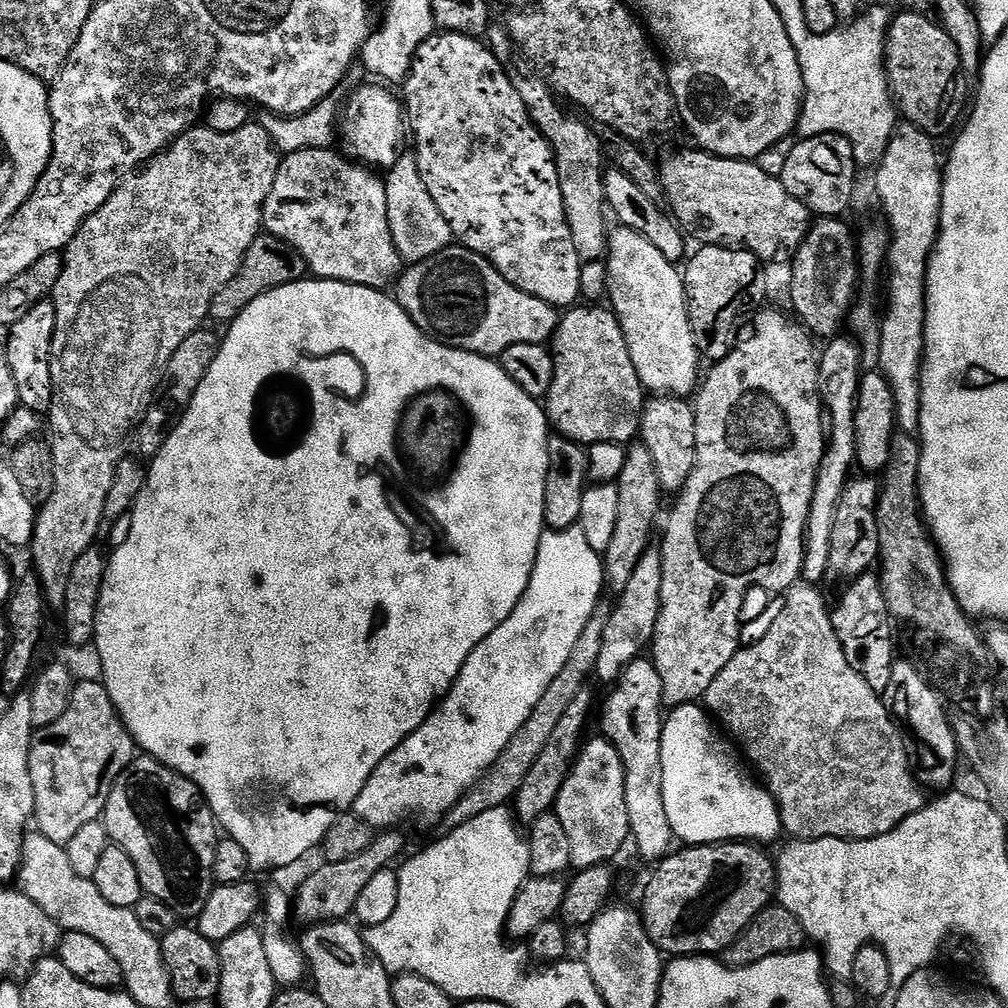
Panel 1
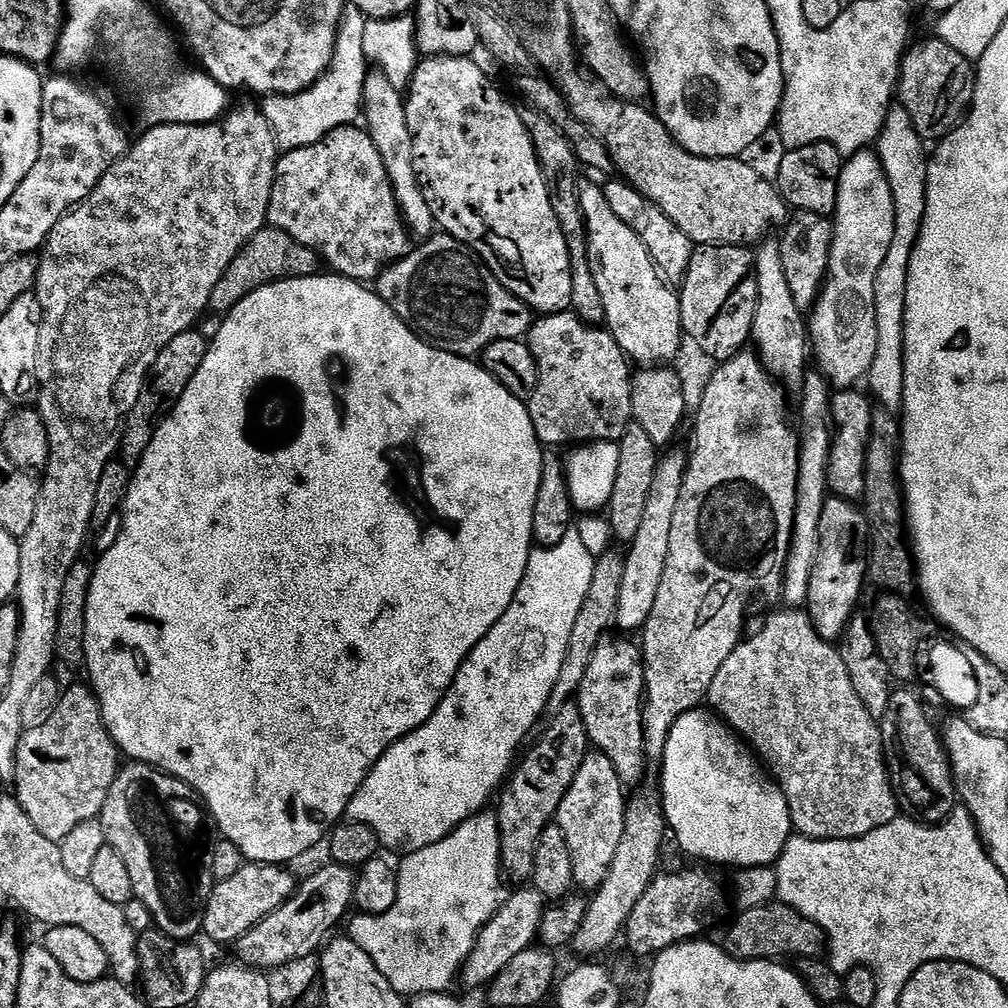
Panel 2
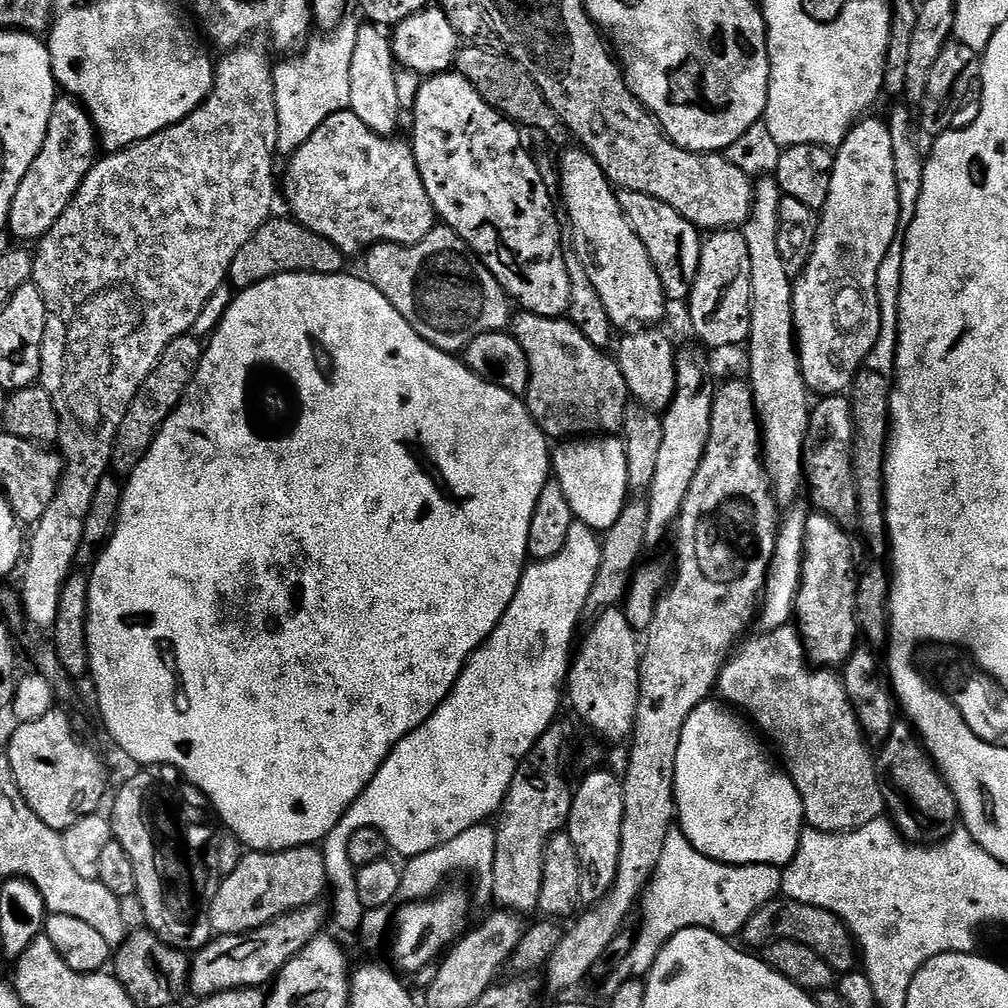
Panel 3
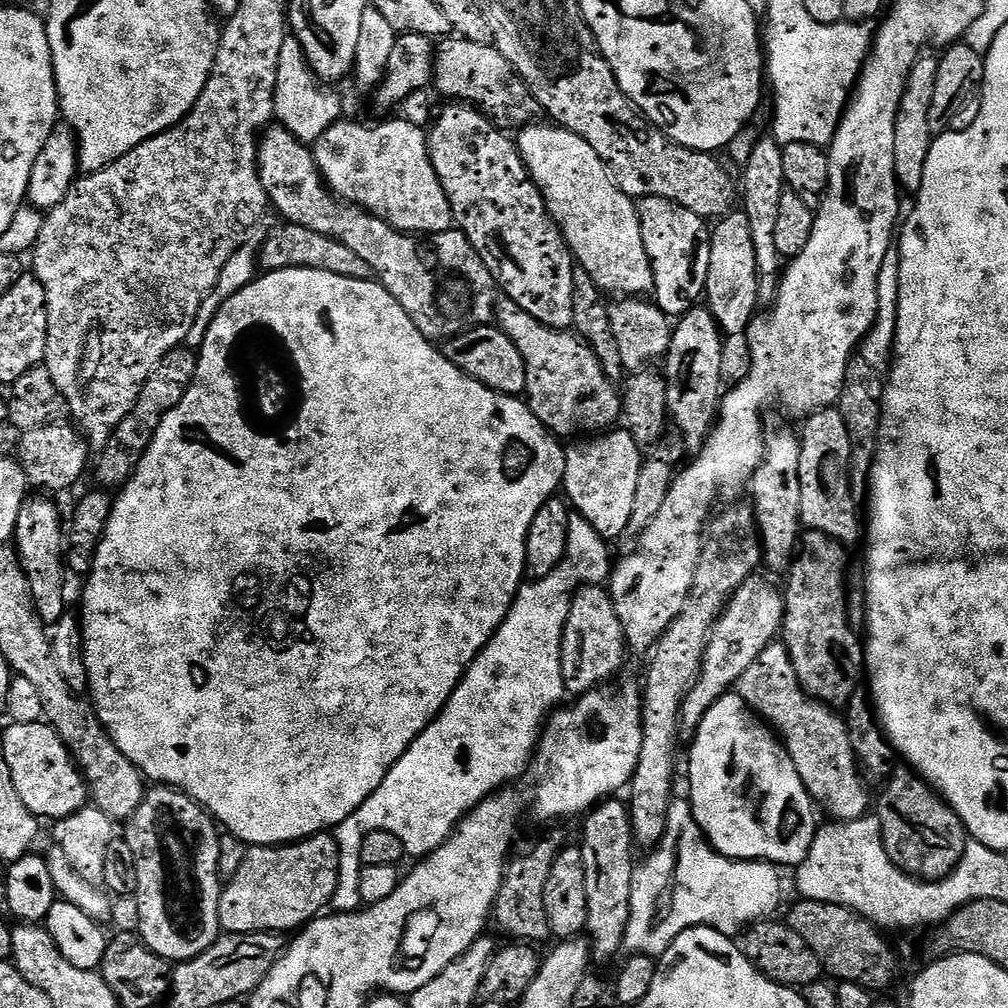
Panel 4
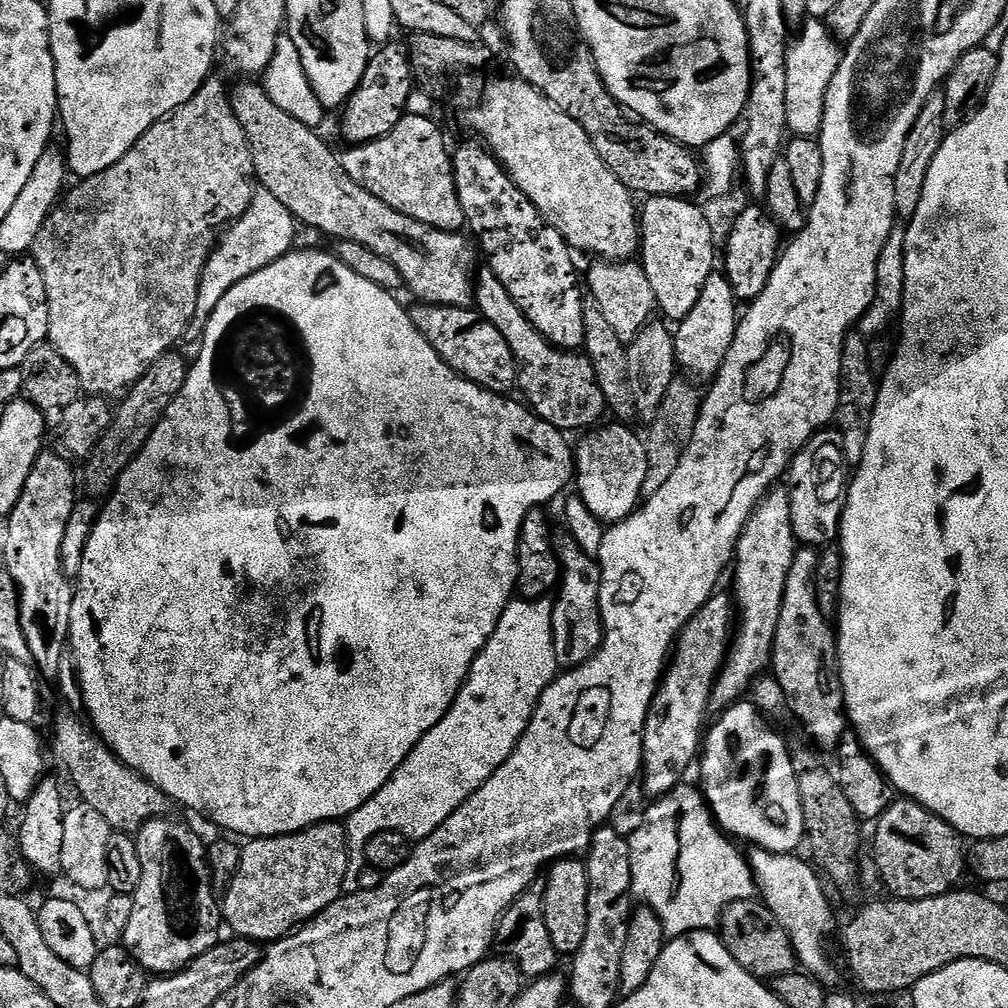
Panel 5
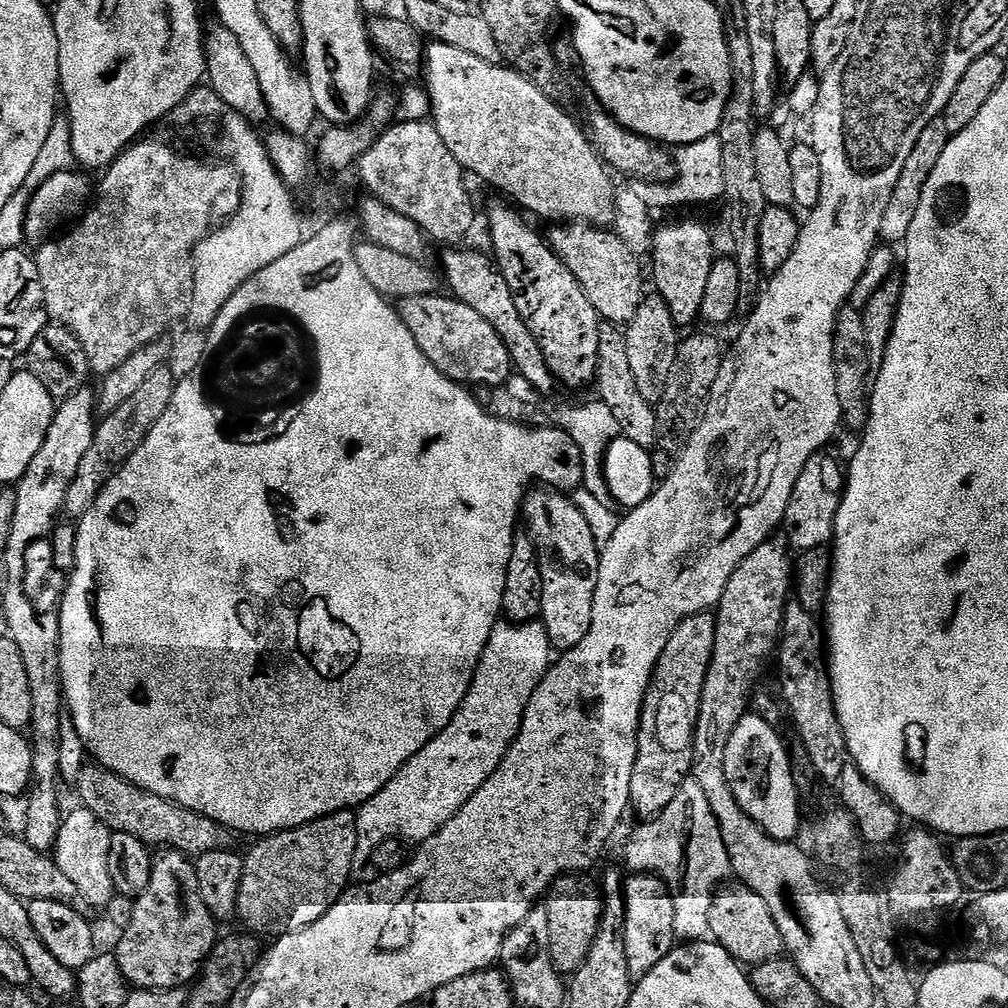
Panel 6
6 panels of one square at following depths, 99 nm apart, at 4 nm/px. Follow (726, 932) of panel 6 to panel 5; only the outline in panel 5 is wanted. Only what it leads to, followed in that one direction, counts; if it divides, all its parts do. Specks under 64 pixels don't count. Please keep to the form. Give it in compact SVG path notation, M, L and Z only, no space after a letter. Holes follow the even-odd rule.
M759 899L739 900L724 909L720 916L718 935L724 941L726 950L751 976L757 976L765 982L775 981L777 978L797 971L798 961L796 951L778 918Z

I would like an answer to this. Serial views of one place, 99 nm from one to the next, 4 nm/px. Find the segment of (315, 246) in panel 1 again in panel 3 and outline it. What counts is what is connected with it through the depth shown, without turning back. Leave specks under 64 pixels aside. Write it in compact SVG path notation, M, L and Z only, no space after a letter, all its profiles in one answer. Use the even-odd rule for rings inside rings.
M351 110L330 114L330 118L326 118L326 122L322 122L322 126L318 126L318 130L314 130L314 134L310 134L310 138L305 144L291 153L292 161L288 164L288 204L292 207L291 219L306 226L314 234L326 238L326 242L334 242L334 246L338 246L338 250L345 258L352 258L360 251L361 255L373 244L402 244L407 246L425 240L432 233L433 228L437 227L438 217L430 202L430 194L426 194L426 186L422 182L422 174L418 172L411 143L404 141L403 144L398 139L378 135L369 126L364 125Z

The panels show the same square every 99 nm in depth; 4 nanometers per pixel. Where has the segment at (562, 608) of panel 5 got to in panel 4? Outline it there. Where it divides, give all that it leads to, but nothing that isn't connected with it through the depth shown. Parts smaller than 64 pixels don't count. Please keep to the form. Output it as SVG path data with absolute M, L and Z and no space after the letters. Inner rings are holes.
M598 584L581 586L572 596L570 614L566 614L566 626L562 630L562 678L565 689L572 694L583 694L607 685L611 676L619 674L620 667L624 664L624 652L626 653L624 627L614 610L611 591Z

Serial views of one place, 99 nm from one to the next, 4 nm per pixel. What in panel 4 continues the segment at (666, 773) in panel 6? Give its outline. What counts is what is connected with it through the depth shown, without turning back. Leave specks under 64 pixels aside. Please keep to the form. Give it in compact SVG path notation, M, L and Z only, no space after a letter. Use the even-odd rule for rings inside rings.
M760 575L749 576L745 584L729 598L723 614L712 627L704 651L704 661L700 663L700 672L684 695L684 705L680 708L678 728L681 733L695 733L706 710L710 710L710 706L714 706L718 698L733 691L742 674L745 674L768 645L781 635L784 626L784 593L780 588L776 589L766 577Z

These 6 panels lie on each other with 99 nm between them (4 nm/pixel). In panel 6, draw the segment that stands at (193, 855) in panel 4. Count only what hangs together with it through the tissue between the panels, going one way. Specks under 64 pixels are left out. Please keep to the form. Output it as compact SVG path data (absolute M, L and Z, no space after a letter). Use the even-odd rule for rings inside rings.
M164 850L152 861L150 886L135 897L133 917L124 928L116 961L133 989L184 988L201 975L204 961L216 946L216 928L218 921L206 910L202 890L198 890L195 863L183 852Z

